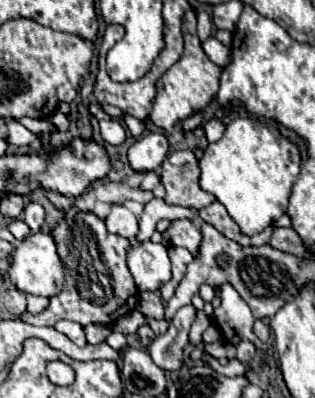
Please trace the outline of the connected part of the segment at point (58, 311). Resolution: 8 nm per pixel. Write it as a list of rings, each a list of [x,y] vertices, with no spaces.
[[[74,209],[56,221],[52,227],[52,239],[64,265],[64,289],[50,299],[50,305],[42,315],[20,315],[22,321],[38,327],[54,327],[60,319],[76,321],[82,327],[90,323],[114,325],[136,307],[138,289],[124,261],[126,249],[130,249],[130,243],[124,237],[110,235],[104,221],[94,213]]]

